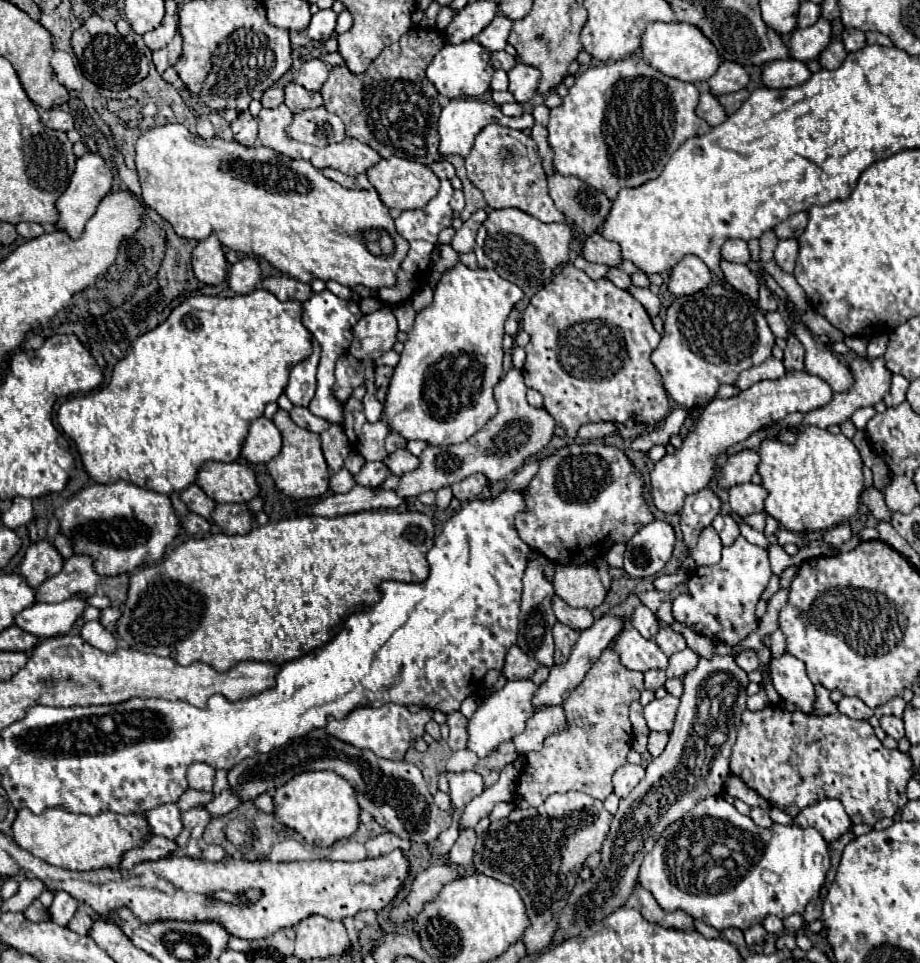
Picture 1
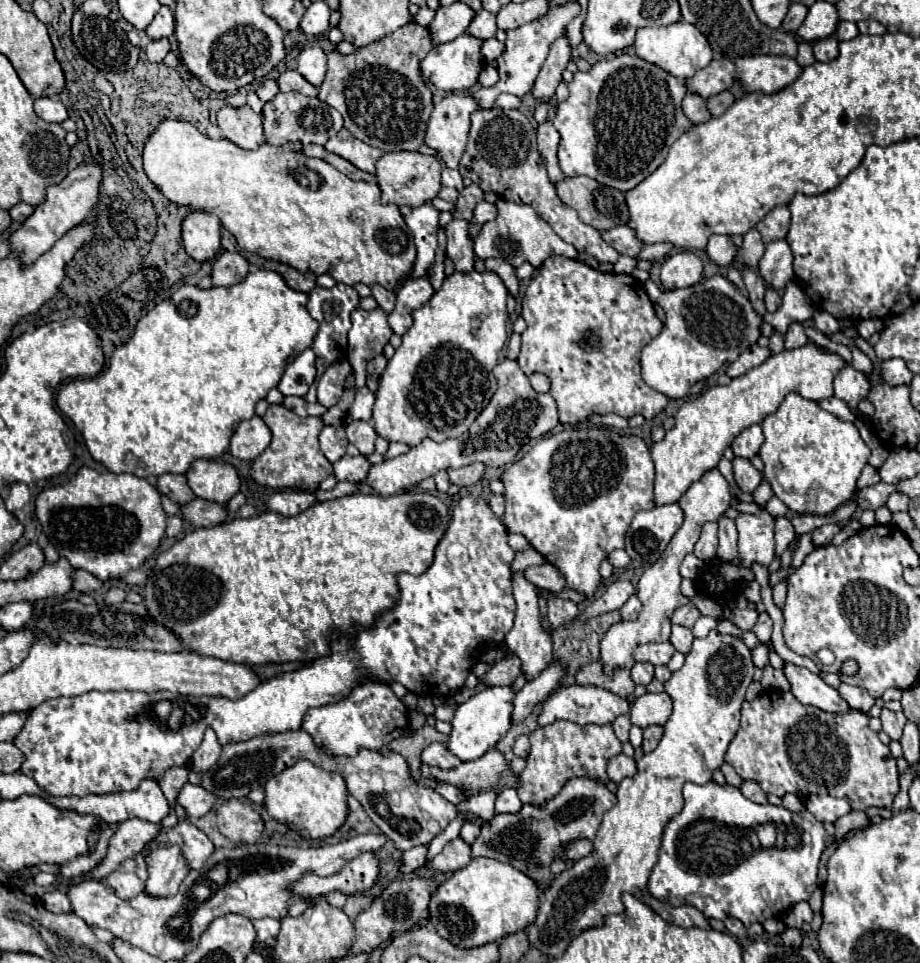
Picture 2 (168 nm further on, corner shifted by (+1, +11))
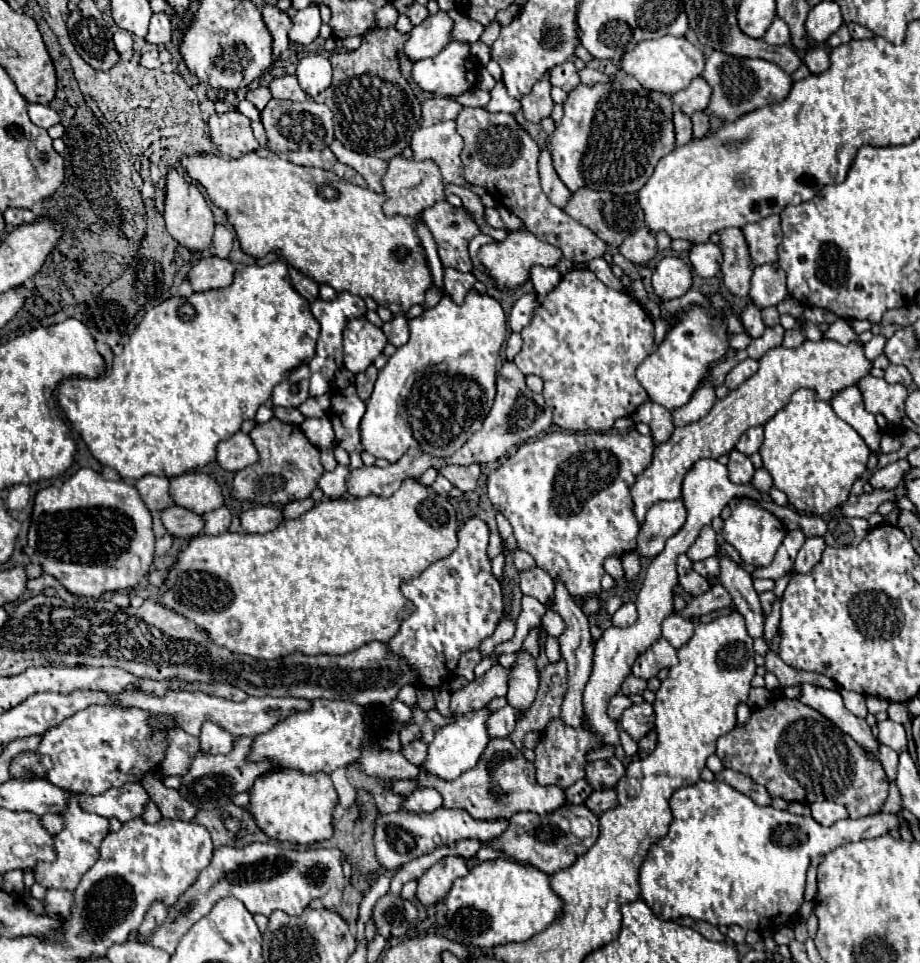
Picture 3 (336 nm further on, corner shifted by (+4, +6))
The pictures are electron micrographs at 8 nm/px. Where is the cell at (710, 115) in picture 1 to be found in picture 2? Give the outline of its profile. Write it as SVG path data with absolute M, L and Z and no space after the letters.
M687 94L683 98L683 114L691 120L691 124L703 124L711 118L707 104L703 98L697 98L697 94Z

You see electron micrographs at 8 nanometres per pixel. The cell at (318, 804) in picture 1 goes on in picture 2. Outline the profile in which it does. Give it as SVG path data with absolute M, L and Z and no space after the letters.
M297 760L265 784L265 810L277 822L291 826L305 838L325 838L339 830L347 818L347 786L341 774L327 772L309 760Z

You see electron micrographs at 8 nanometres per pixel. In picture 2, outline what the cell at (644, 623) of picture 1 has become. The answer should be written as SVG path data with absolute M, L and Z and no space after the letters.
M629 596L629 600L621 606L621 618L623 620L633 620L633 618L637 618L637 614L641 612L641 602L639 602L639 598L637 596Z

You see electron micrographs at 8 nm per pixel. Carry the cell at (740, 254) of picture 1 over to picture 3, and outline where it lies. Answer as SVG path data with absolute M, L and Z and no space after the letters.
M700 243L690 249L690 263L702 277L714 277L722 267L722 249L716 243Z

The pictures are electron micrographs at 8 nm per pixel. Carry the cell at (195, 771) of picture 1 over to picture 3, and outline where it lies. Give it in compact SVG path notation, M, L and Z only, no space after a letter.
M206 721L202 725L202 733L200 733L200 751L202 753L210 753L210 755L228 753L232 749L232 743L234 743L234 735L226 733L216 723Z

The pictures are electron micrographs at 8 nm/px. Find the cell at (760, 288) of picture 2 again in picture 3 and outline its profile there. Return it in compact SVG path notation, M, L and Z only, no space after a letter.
M748 303L746 307L744 307L744 311L742 311L742 323L744 323L744 327L746 327L746 331L748 331L748 335L752 337L752 339L756 339L756 337L760 337L762 333L764 333L764 323L762 323L762 317L760 317L760 309L758 307L754 307L754 303Z

